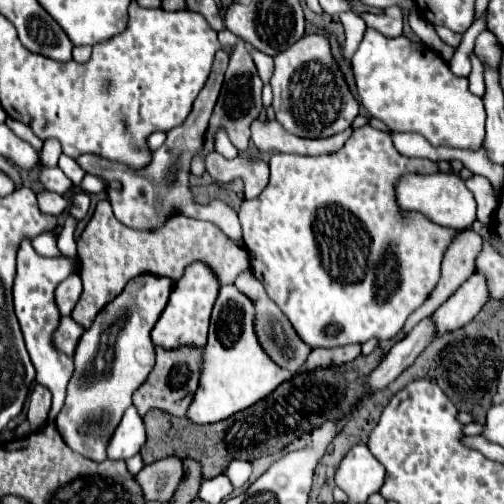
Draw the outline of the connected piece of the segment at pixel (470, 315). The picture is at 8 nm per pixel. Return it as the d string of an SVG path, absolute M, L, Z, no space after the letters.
M475 272L457 292L435 310L433 318L437 324L437 334L449 332L453 328L461 328L469 320L473 320L481 308L489 302L489 288L485 286L485 276Z

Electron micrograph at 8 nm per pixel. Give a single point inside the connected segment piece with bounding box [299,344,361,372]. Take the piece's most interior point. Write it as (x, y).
(319, 357)

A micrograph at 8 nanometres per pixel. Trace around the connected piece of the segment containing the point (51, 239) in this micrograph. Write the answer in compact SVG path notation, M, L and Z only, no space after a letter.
M49 230L49 232L43 232L41 236L35 236L33 238L33 248L37 254L41 256L63 256L57 248L57 234L55 230Z

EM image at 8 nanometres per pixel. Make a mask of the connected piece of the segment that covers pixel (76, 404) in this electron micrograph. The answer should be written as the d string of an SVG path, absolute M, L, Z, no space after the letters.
M141 274L127 282L117 302L105 306L91 328L81 336L75 350L75 374L67 386L67 400L55 424L65 444L77 454L95 462L107 460L105 448L121 422L123 412L131 406L133 392L147 380L153 370L151 330L167 306L173 280L155 274Z

